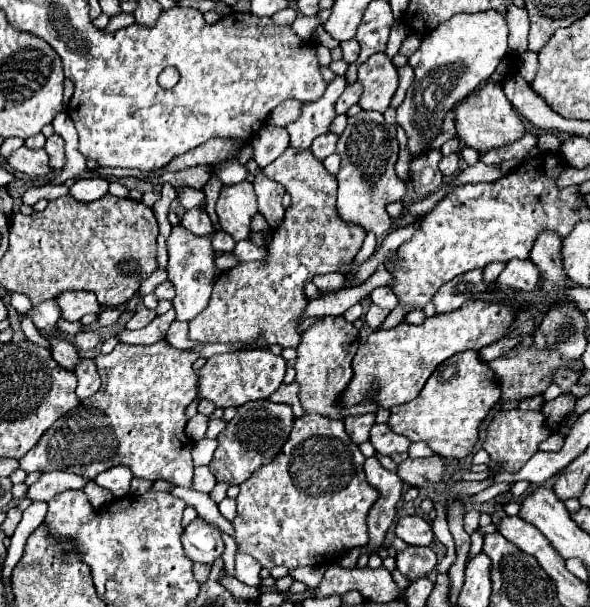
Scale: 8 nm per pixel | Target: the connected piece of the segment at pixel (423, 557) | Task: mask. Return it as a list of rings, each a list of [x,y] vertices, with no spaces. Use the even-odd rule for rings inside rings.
[[[406,547],[398,551],[396,567],[402,575],[410,577],[410,581],[416,581],[430,575],[430,571],[436,567],[436,561],[436,553],[430,547]]]

